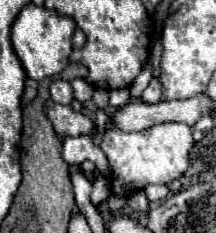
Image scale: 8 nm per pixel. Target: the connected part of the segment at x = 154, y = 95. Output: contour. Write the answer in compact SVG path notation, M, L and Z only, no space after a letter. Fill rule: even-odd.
M154 77L154 79L150 81L150 85L144 89L144 93L142 93L140 99L142 99L144 103L158 103L158 101L160 101L160 93L162 93L162 91L160 91L160 81Z

